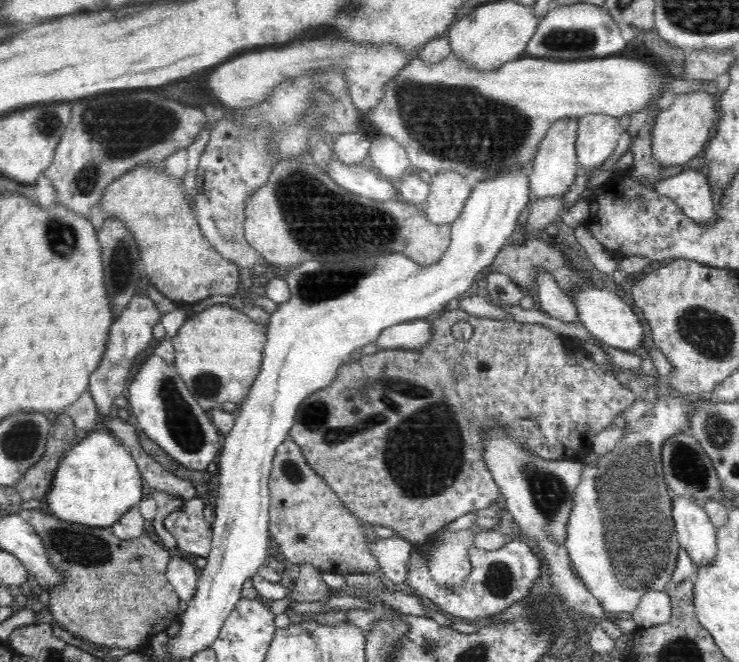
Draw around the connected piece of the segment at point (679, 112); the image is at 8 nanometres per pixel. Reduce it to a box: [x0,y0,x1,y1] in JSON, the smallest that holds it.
[650,90,718,166]

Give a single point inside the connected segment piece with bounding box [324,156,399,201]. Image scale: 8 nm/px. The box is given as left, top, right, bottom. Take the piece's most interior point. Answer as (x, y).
(363, 180)

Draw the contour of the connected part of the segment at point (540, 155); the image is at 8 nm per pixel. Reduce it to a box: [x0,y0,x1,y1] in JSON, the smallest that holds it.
[528,117,578,198]

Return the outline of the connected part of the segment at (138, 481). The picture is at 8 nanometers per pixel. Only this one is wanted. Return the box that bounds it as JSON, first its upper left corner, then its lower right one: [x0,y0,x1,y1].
[48,430,145,528]

